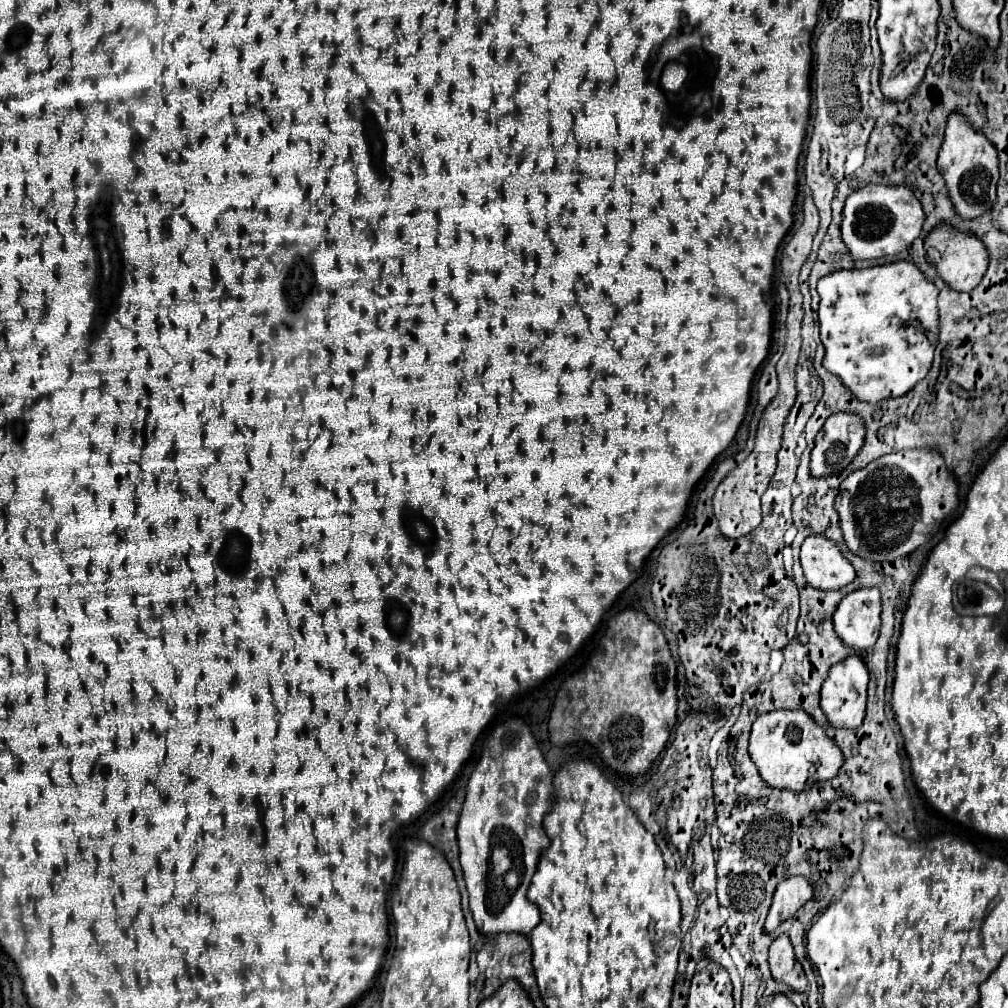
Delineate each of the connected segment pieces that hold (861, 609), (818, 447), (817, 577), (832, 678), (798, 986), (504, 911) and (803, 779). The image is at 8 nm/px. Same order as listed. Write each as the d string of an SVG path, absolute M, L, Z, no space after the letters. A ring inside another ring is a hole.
M859 588L845 594L833 616L833 624L847 646L869 650L875 644L881 626L879 588Z
M837 412L827 418L811 450L811 474L829 476L841 472L865 440L865 422L851 412Z
M811 534L801 546L801 564L811 586L821 590L845 588L855 578L855 568L837 544L823 534Z
M857 652L831 666L829 676L821 690L821 708L825 710L829 722L835 728L851 730L851 728L859 728L863 724L865 702L867 702L867 682L869 682L869 668Z
M781 934L773 940L769 948L769 966L771 966L773 978L789 984L795 992L807 992L805 972L795 958L795 952L787 934Z
M511 718L509 722L497 726L483 746L483 756L473 770L467 796L463 802L463 812L459 816L457 826L457 840L459 840L459 858L463 866L463 878L469 892L469 908L475 918L477 930L483 932L487 938L495 938L497 934L523 934L525 938L531 936L531 930L539 922L539 908L527 900L527 888L531 876L535 874L537 862L541 852L549 846L549 838L543 828L543 818L551 810L551 802L555 802L555 788L553 788L553 770L545 762L529 726L521 718ZM501 848L507 852L503 856L503 878L495 878L493 874L493 852Z
M801 708L771 710L767 714L757 716L751 728L749 754L755 766L759 768L761 778L769 786L785 788L793 792L807 790L821 780L829 780L837 776L845 760L841 748L825 734L821 726L817 726L815 718Z

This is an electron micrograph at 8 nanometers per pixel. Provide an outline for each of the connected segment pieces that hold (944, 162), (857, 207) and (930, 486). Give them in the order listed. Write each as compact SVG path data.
M953 110L947 118L945 140L939 148L937 158L939 172L943 174L949 196L955 204L955 210L961 218L977 218L991 210L995 204L995 188L999 182L999 158L995 146L987 140L987 136L971 126L971 122L959 110Z
M867 184L849 194L843 208L841 234L853 260L883 258L883 256L907 252L911 242L921 234L923 222L925 222L925 214L911 186Z
M921 446L913 450L899 450L891 454L883 454L871 460L865 468L851 472L839 486L837 496L837 512L841 516L841 530L845 534L845 542L851 552L859 556L873 556L877 562L891 562L895 558L909 556L921 544L925 544L931 534L941 526L943 518L953 512L959 504L959 484L949 472L943 456L937 446Z

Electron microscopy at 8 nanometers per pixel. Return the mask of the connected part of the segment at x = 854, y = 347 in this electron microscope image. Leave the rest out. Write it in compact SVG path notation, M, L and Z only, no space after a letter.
M897 260L897 262L891 262L891 264L883 264L883 266L871 266L871 268L851 268L851 270L835 270L827 276L823 276L819 282L817 282L817 292L821 296L821 302L819 302L819 324L821 324L821 340L823 340L823 346L827 350L825 354L825 360L823 360L823 366L831 372L831 374L837 374L845 386L853 392L853 396L857 400L863 400L863 402L869 402L869 404L875 404L875 402L881 402L885 398L897 398L897 396L903 396L907 394L919 380L925 378L925 374L929 372L931 364L933 364L933 356L935 356L935 348L937 348L937 332L939 332L939 308L937 308L937 296L939 296L939 288L933 284L933 280L929 280L913 262L909 260Z

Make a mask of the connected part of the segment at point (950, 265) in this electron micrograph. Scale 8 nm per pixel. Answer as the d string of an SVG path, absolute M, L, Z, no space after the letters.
M943 222L925 236L925 252L929 262L937 266L939 276L957 292L971 292L981 282L989 266L987 248L973 232L963 232Z

